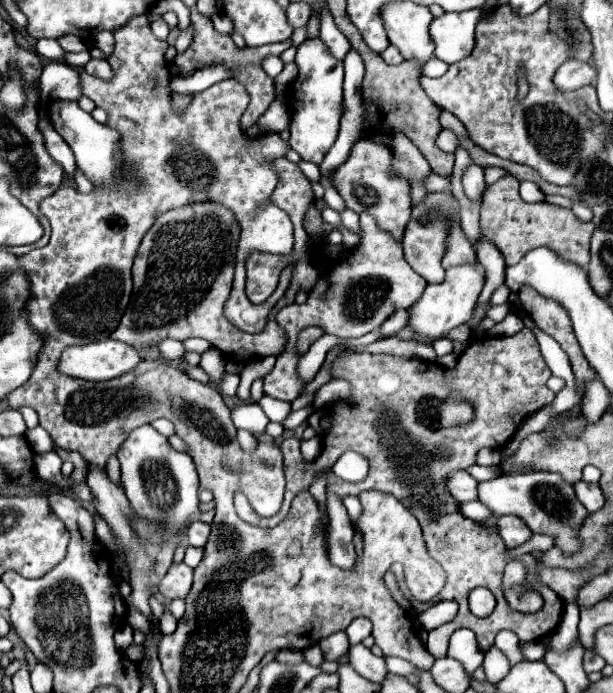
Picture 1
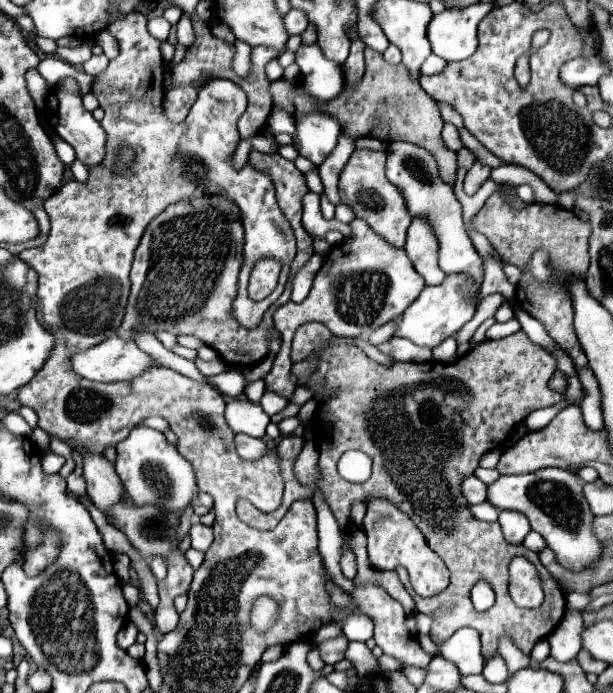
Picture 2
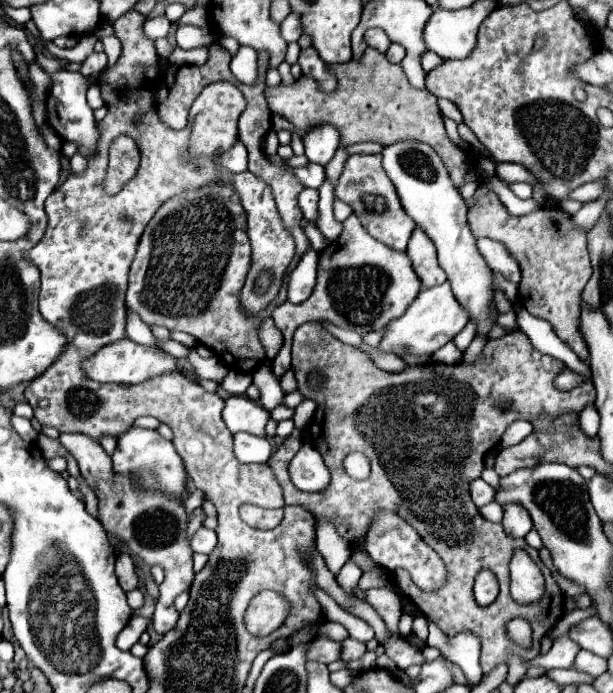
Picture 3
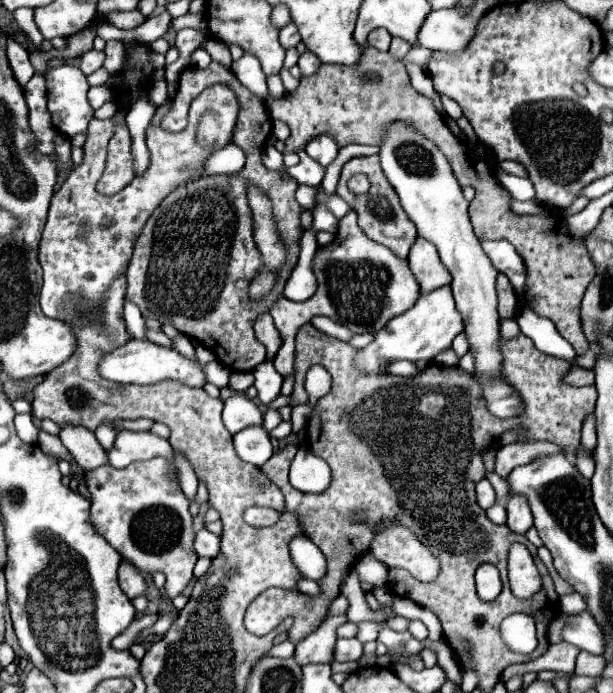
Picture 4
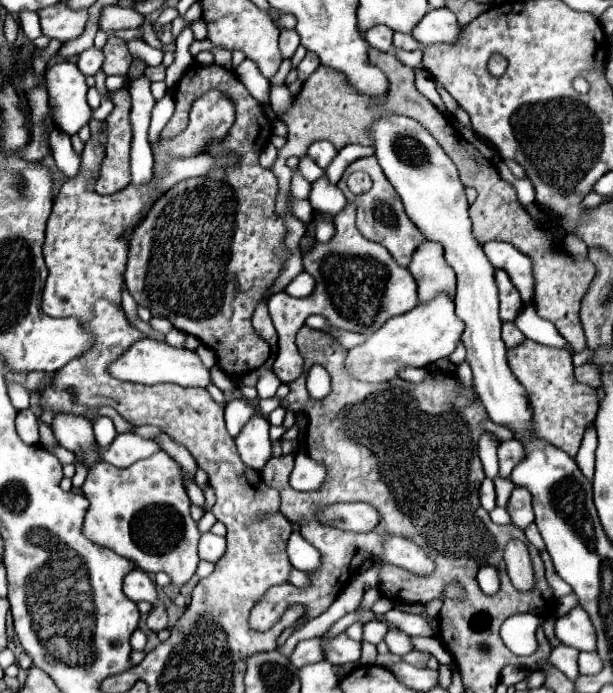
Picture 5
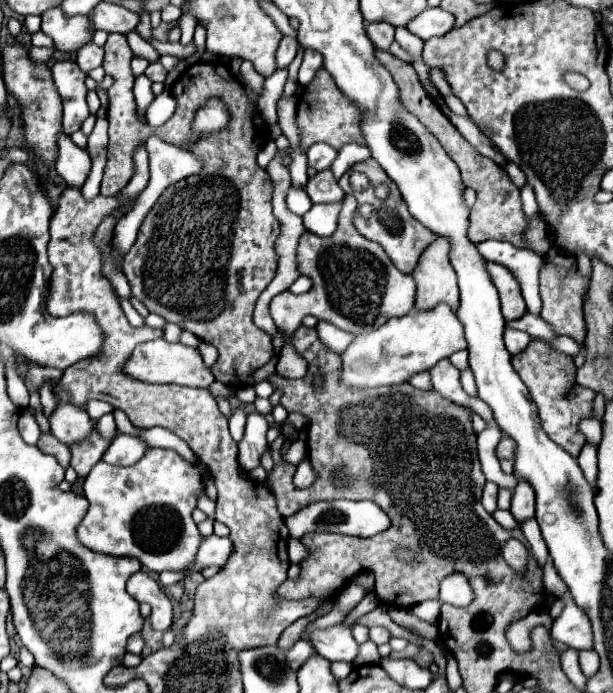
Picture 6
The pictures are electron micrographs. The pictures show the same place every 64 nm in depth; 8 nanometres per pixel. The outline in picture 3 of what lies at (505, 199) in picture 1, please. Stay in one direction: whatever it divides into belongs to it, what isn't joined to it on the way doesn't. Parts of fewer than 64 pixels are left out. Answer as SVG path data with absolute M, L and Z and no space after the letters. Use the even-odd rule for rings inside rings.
M486 194L480 204L468 212L468 224L476 238L486 236L506 246L522 270L518 294L524 308L530 314L550 322L556 336L566 342L584 362L588 358L588 348L584 338L580 338L578 314L580 294L592 274L586 250L586 232L576 228L572 218L556 206L544 206L526 216L512 216L496 194Z

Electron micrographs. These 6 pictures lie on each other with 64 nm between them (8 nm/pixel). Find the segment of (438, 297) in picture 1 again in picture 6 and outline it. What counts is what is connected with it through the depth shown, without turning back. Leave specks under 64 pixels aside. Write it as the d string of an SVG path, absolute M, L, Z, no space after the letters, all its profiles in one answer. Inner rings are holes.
M438 304L432 310L412 310L366 336L358 336L342 354L342 378L344 384L354 388L402 384L408 382L408 376L430 370L438 360L450 358L464 348L464 326L448 304Z

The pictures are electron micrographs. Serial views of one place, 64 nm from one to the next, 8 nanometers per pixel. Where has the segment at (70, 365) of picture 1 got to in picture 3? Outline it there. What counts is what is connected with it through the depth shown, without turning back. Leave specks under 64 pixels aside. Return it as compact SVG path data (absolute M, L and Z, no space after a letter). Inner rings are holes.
M124 338L124 340L116 340L112 344L102 346L96 354L82 360L82 370L86 372L88 378L92 378L96 382L140 384L140 382L144 382L152 376L158 376L158 372L172 372L172 370L178 370L178 368L176 368L176 360L170 354L154 350L154 348L140 346L140 344Z

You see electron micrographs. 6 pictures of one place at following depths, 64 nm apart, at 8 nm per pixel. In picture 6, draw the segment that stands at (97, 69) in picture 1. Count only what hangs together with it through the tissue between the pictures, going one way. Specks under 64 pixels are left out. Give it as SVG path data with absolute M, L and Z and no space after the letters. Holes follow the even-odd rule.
M90 42L88 46L82 46L78 50L78 56L76 56L76 64L80 66L82 72L90 72L98 66L102 66L102 60L104 60L104 48L96 46L94 42Z

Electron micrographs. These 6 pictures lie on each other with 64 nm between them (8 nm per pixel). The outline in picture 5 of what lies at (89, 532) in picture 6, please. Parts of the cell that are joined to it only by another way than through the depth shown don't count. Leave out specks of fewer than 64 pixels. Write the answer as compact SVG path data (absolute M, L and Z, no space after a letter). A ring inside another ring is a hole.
M156 452L124 470L100 462L90 468L82 492L90 500L84 534L92 542L128 560L130 554L136 554L136 568L162 570L176 588L182 588L194 576L200 560L196 550L200 530L190 516L190 498L182 484L182 472L166 452Z

